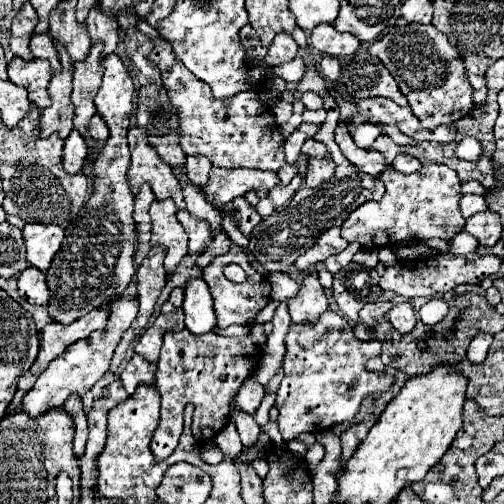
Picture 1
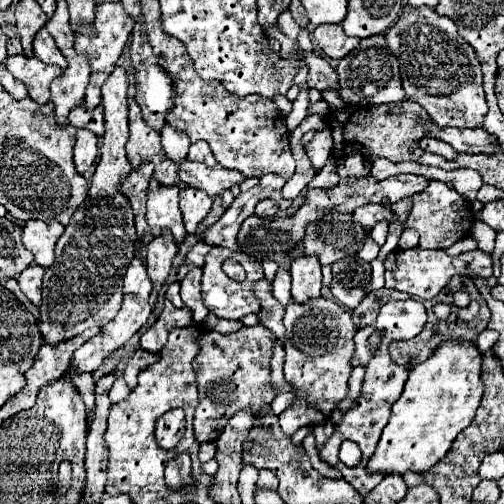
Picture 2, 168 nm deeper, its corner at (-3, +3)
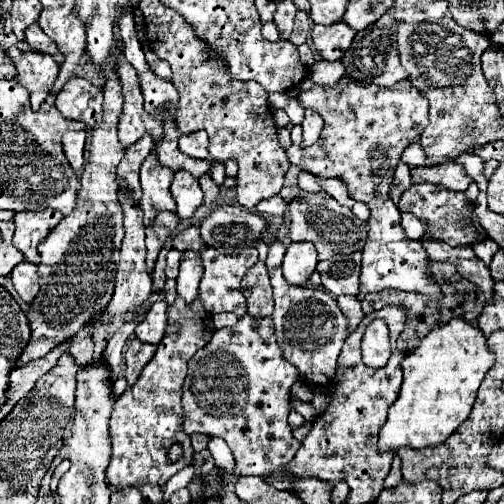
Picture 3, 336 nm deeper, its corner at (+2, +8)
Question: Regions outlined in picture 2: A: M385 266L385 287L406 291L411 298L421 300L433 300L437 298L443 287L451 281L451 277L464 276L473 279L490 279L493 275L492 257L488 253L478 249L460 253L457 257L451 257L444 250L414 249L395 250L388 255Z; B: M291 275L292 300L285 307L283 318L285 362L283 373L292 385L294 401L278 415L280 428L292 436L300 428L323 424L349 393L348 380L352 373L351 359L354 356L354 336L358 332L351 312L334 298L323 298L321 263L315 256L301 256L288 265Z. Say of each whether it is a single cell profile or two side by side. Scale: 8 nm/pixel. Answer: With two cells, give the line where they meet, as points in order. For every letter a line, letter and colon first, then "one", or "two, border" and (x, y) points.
A: one
B: two, border (320, 297), (318, 296), (315, 299), (309, 299), (302, 303), (292, 300)

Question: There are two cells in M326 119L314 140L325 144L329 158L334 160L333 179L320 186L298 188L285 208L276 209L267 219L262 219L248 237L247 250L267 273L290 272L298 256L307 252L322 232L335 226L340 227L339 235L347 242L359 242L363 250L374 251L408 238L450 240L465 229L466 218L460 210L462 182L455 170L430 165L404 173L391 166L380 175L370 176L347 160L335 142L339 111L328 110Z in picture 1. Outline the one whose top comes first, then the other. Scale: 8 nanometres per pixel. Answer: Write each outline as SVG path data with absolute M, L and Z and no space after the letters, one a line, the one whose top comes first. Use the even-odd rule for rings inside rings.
M328 110L326 121L320 125L314 140L325 144L329 158L334 160L333 179L316 187L302 186L295 192L293 199L281 210L276 209L267 219L262 219L248 237L248 251L259 261L267 273L290 272L298 256L307 252L315 244L322 232L342 226L354 209L370 201L379 201L385 195L386 188L380 175L370 176L354 166L343 156L335 142L335 132L340 119L338 110Z
M430 165L404 173L391 166L380 174L380 179L386 188L382 199L361 204L340 226L339 235L347 242L359 242L363 250L378 251L408 238L416 241L430 238L450 240L465 229L466 218L460 210L462 182L452 168Z

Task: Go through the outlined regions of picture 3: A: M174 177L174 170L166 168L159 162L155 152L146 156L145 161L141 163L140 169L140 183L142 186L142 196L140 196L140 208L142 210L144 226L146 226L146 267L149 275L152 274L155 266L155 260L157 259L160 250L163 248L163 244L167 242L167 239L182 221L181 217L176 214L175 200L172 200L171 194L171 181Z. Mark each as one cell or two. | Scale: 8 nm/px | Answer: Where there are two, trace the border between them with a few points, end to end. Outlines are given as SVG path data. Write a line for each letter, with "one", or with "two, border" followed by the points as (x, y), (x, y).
A: two, border (175, 212), (168, 210), (160, 211), (147, 227)

